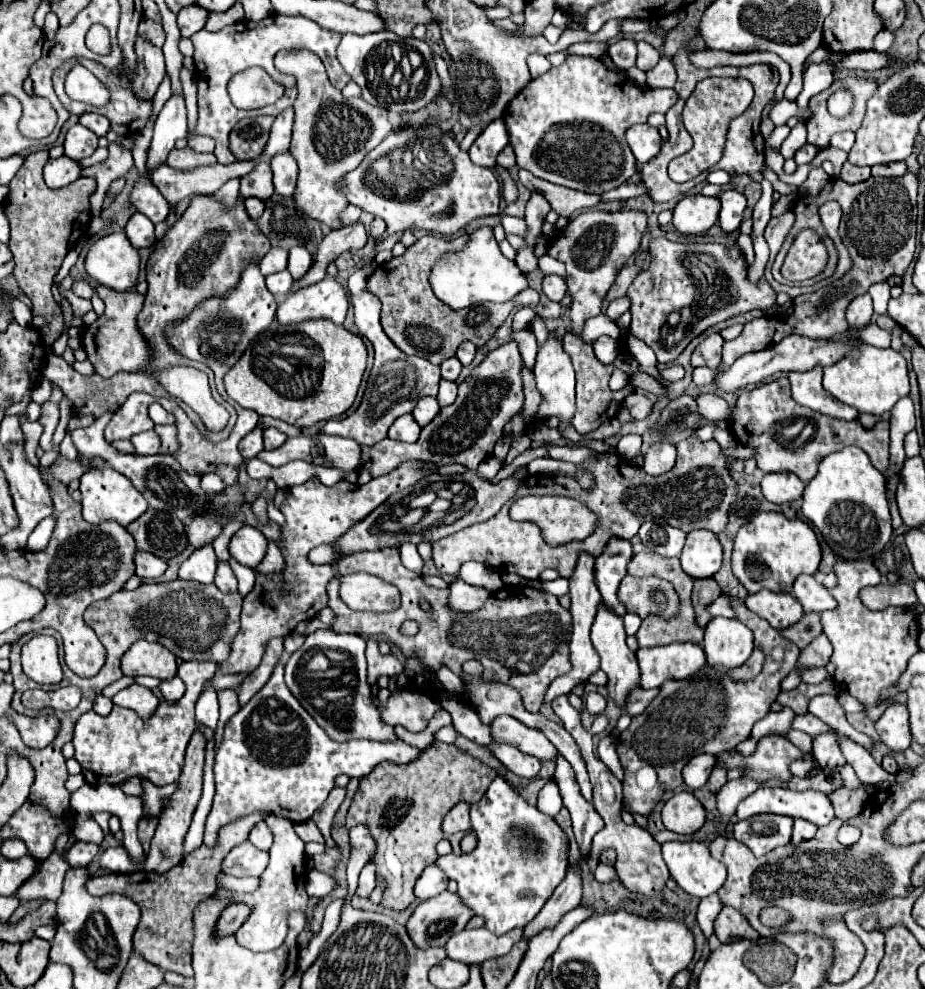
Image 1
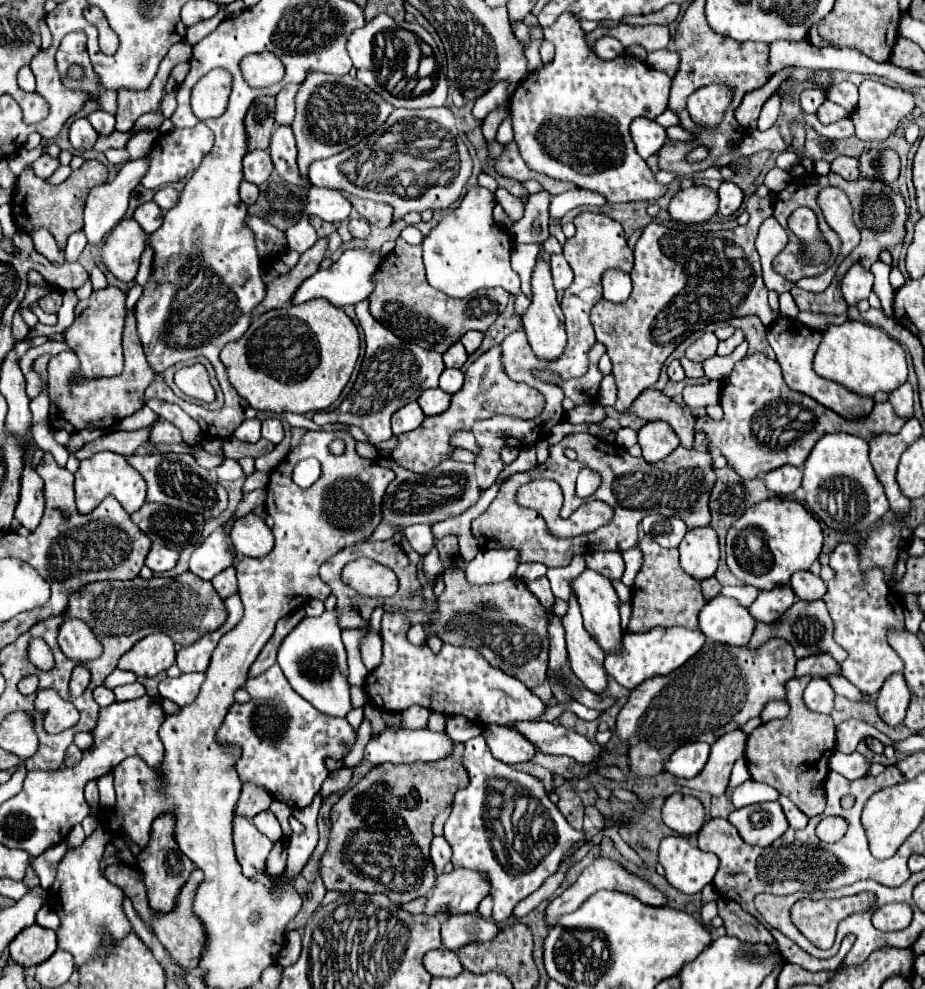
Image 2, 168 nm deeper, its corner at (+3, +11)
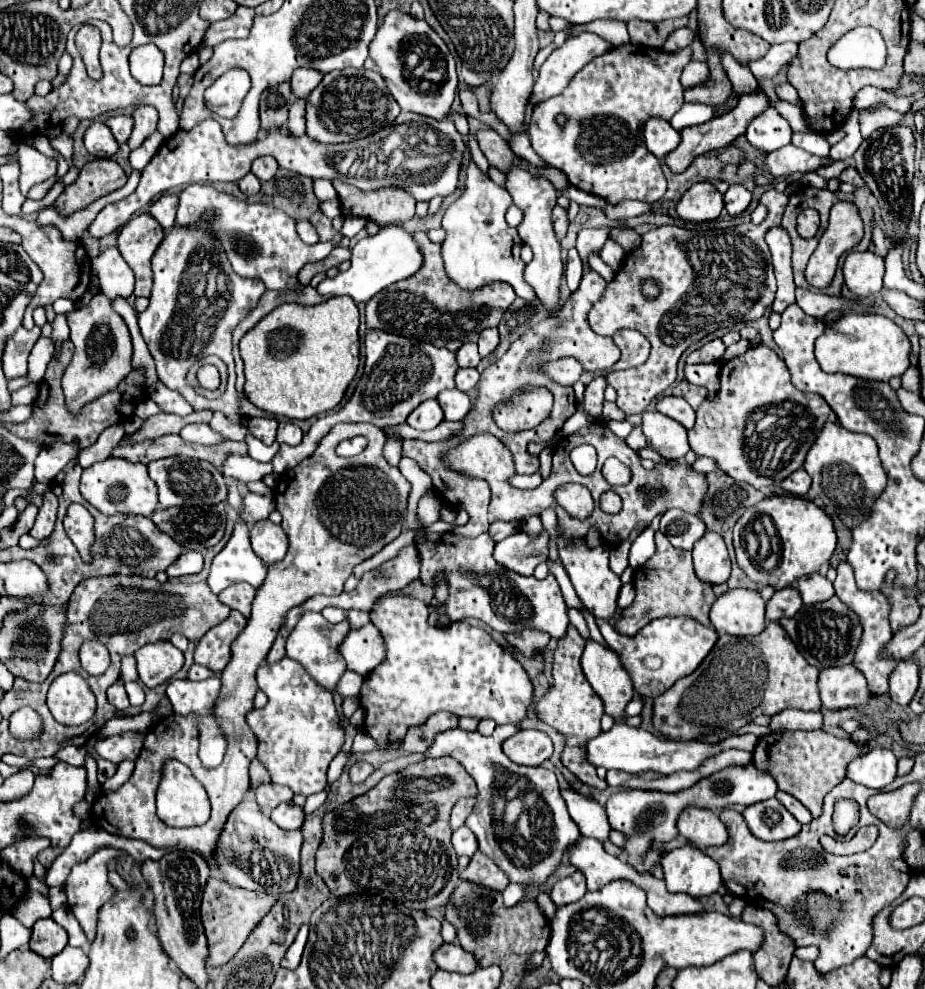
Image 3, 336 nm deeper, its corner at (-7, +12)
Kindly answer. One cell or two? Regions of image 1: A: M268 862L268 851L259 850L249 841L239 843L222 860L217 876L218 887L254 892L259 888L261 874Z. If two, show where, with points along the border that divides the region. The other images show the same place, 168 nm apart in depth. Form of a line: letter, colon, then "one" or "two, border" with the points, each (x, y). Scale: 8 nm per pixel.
A: two, border (221, 871), (235, 876), (257, 875), (259, 877)

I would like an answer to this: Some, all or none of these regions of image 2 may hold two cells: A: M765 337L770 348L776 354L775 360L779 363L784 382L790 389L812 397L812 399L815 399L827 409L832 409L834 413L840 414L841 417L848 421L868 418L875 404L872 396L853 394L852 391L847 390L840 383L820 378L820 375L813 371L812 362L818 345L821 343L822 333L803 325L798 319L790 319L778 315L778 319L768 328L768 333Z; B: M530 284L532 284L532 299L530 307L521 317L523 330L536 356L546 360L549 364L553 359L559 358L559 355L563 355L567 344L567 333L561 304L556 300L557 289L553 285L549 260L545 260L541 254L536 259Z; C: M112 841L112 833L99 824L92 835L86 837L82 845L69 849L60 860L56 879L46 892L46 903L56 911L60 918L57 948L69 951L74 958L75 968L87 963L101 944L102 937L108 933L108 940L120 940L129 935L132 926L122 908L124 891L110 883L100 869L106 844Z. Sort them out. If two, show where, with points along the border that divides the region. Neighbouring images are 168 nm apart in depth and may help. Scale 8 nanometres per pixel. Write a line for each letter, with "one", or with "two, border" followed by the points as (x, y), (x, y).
A: one
B: one
C: one

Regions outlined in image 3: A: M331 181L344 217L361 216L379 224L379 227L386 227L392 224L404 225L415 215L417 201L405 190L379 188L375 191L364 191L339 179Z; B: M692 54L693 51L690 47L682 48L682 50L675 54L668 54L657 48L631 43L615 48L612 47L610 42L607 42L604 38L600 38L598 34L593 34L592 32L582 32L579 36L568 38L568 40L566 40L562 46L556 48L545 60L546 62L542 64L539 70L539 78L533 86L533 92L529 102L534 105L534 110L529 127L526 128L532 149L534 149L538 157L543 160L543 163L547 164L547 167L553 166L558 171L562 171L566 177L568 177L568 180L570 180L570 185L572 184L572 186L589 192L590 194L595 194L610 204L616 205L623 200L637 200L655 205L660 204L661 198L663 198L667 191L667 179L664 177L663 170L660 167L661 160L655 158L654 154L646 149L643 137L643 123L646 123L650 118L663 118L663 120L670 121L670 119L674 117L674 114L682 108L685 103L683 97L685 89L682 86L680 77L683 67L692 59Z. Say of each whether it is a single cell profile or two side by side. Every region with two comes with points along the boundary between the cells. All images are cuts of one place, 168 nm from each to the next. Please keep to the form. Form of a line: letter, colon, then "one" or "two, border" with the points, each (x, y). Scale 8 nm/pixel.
A: one
B: two, border (613, 47), (584, 65), (561, 92), (534, 105)

